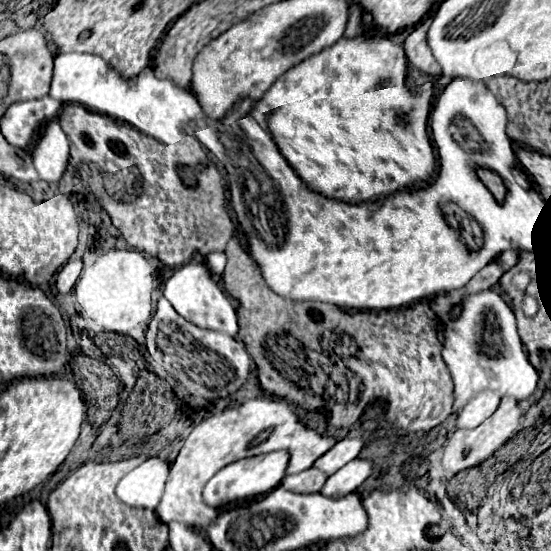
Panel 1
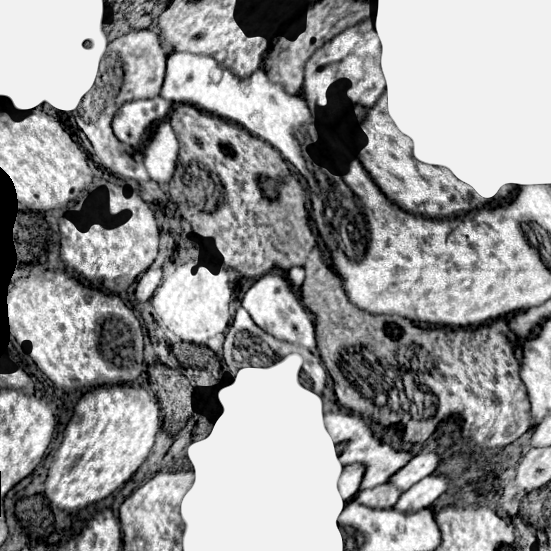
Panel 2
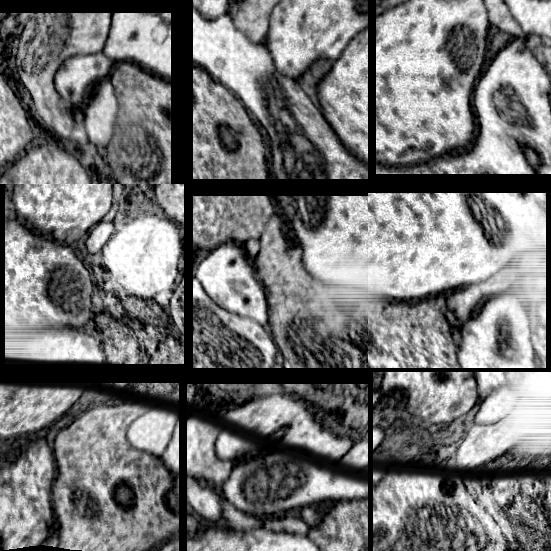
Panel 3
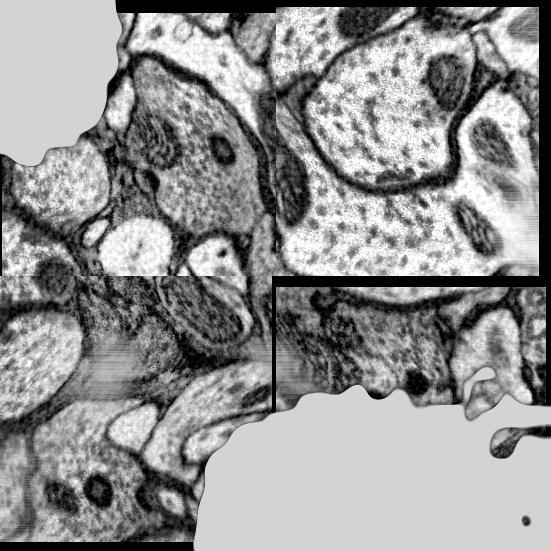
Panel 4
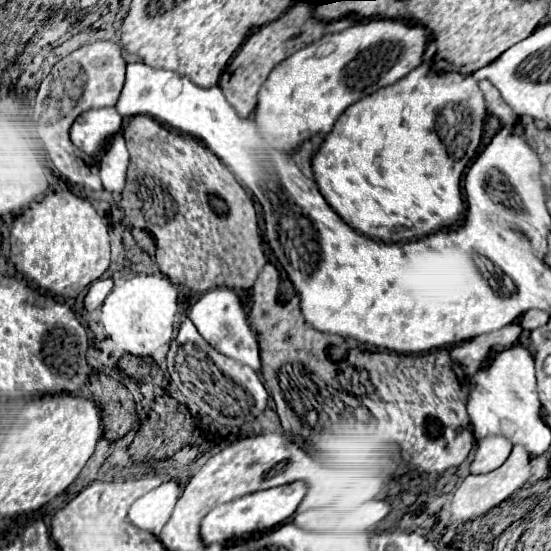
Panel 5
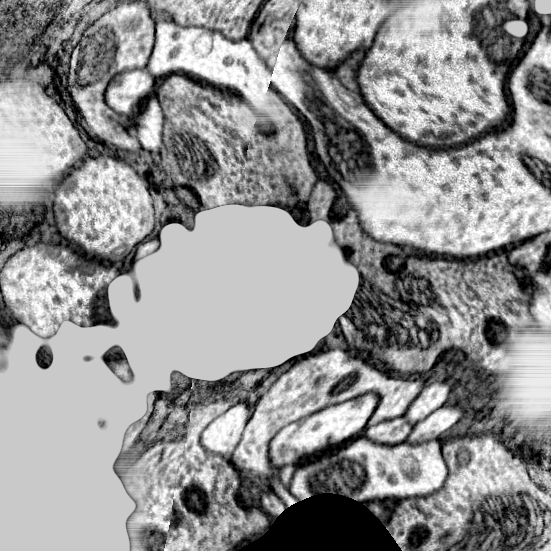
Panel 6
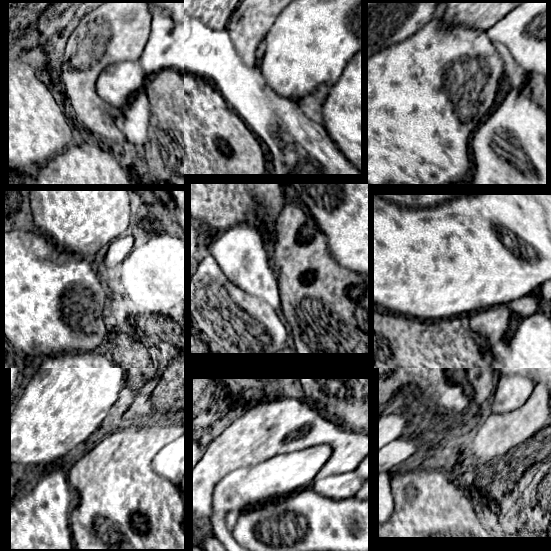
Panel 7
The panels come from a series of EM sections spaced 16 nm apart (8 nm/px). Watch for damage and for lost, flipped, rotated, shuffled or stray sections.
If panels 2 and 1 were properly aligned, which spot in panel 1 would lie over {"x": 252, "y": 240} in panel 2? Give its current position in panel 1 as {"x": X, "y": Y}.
{"x": 172, "y": 228}

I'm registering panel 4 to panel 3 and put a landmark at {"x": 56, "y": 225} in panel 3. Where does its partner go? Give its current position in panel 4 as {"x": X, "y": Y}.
{"x": 51, "y": 218}

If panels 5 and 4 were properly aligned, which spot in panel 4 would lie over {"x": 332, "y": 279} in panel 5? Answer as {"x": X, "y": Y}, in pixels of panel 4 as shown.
{"x": 317, "y": 224}

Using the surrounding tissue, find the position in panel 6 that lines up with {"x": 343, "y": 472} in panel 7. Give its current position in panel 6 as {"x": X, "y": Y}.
{"x": 394, "y": 418}

